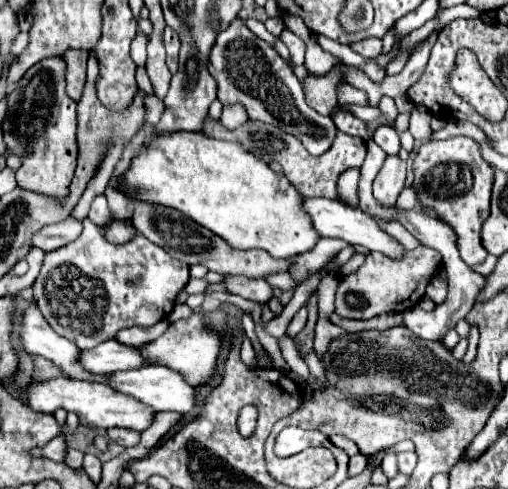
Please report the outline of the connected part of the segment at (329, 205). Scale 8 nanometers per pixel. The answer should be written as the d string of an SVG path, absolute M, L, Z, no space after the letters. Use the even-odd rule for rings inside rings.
M306 199L304 201L304 209L310 213L314 229L318 231L320 237L340 237L350 245L362 245L368 251L378 251L390 259L400 259L404 255L404 247L392 239L388 233L384 233L380 229L380 225L376 223L376 219L368 217L366 213L362 213L356 207L348 207L342 201L332 201L332 199Z

